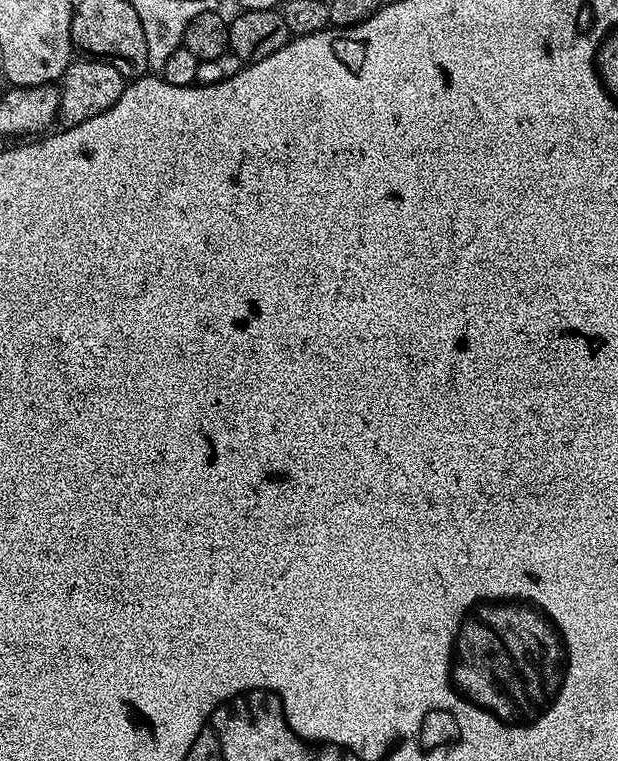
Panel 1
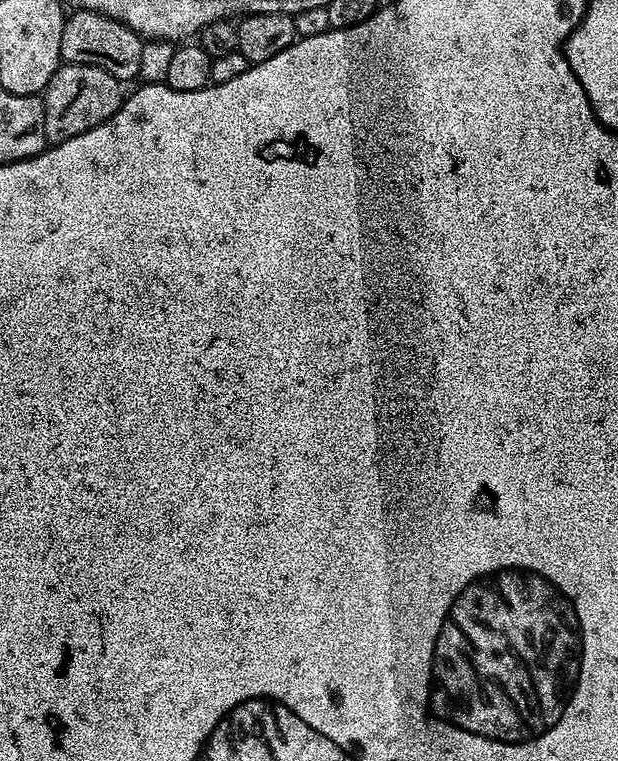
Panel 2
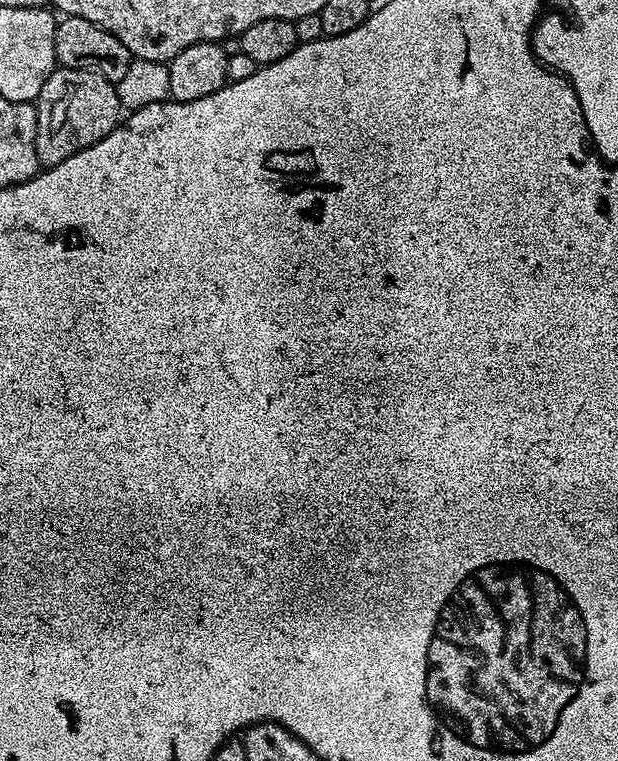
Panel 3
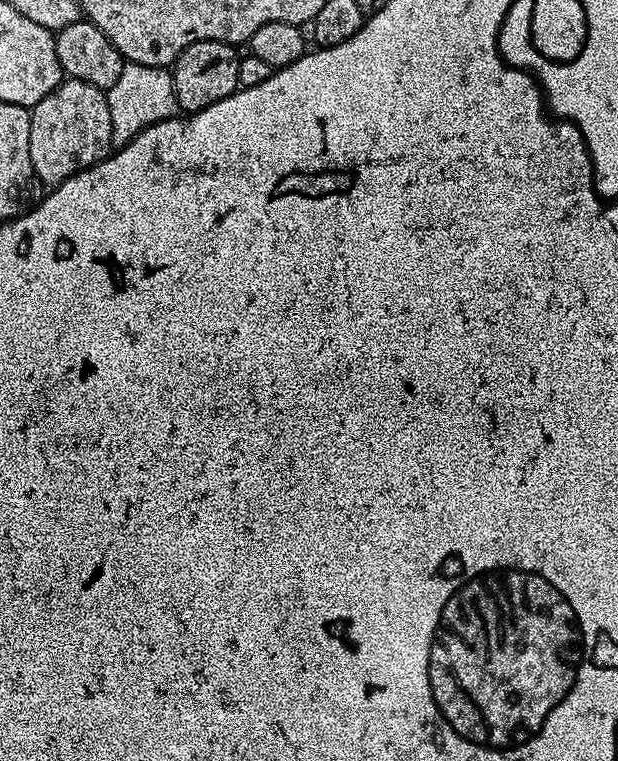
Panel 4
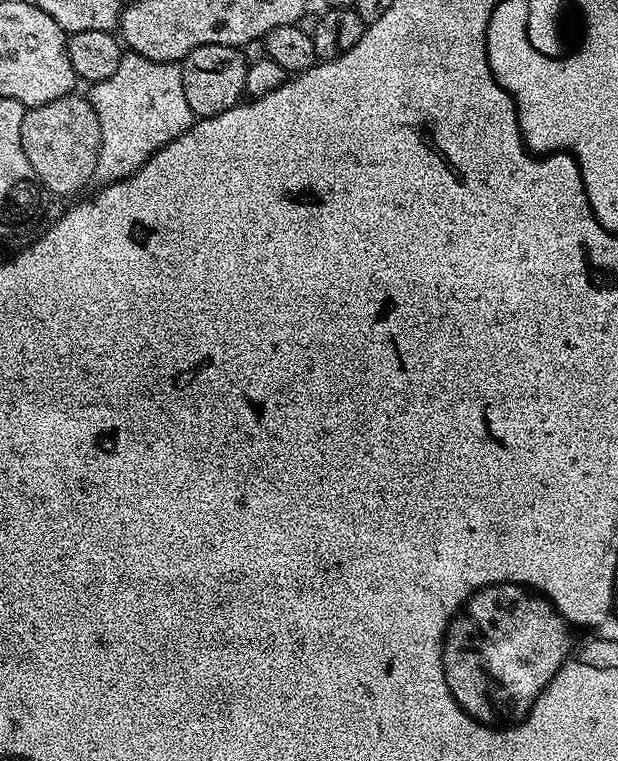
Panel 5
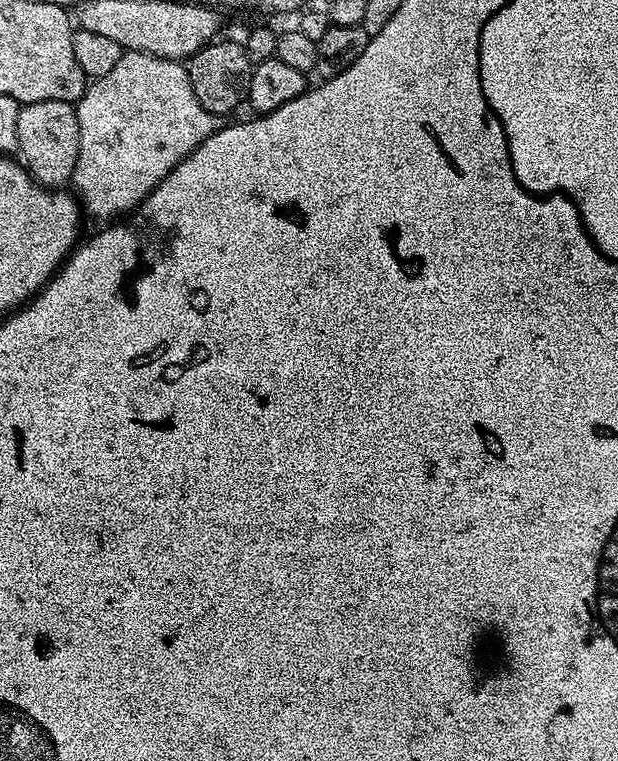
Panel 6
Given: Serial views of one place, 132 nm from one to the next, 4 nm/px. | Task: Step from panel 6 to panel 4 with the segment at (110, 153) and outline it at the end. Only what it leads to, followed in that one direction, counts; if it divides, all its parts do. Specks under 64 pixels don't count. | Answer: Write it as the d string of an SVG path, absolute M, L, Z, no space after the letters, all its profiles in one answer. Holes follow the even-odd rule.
M125 63L122 74L118 74L118 82L114 82L114 86L107 89L106 95L110 106L112 143L116 146L128 144L142 130L163 120L171 120L178 112L174 82L168 68Z

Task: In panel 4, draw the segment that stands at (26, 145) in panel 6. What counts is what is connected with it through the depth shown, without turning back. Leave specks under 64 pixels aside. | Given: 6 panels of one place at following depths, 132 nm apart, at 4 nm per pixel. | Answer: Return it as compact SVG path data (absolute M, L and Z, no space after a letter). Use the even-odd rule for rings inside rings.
M71 78L61 79L53 92L46 94L42 102L30 109L30 162L35 179L47 186L61 184L83 168L102 162L113 151L112 127L110 126L110 106L105 89L90 86L90 82L82 82Z

